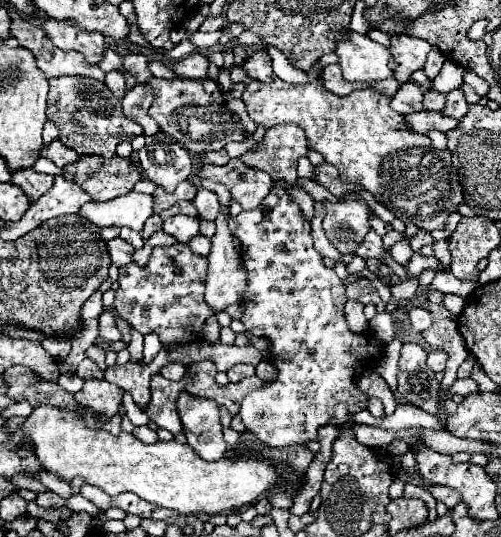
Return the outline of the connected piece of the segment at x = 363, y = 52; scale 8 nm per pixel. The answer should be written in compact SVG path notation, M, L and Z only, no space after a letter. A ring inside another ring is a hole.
M349 31L345 41L337 43L335 53L339 55L339 65L343 69L343 77L347 81L375 81L375 79L391 79L395 75L395 71L389 67L391 61L391 53L387 47L383 47L381 43L371 41L367 35L361 33L353 33Z

